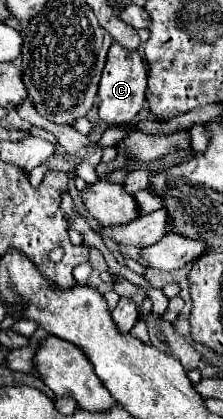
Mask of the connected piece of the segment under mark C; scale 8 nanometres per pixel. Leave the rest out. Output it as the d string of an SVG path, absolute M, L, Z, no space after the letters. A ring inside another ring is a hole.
M113 43L107 53L107 63L103 69L103 77L99 83L99 115L103 121L111 125L127 125L139 113L145 103L145 89L147 89L147 69L139 55L139 51L127 51Z

